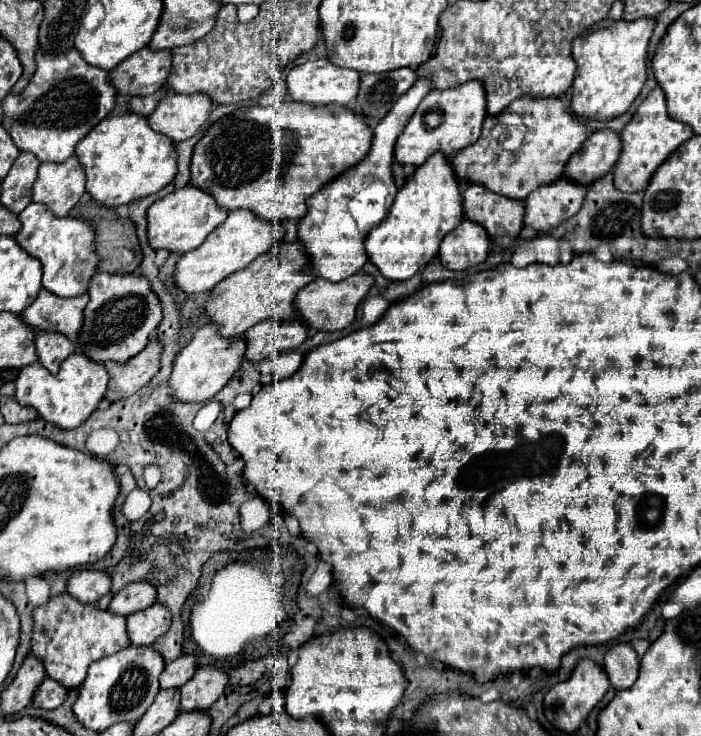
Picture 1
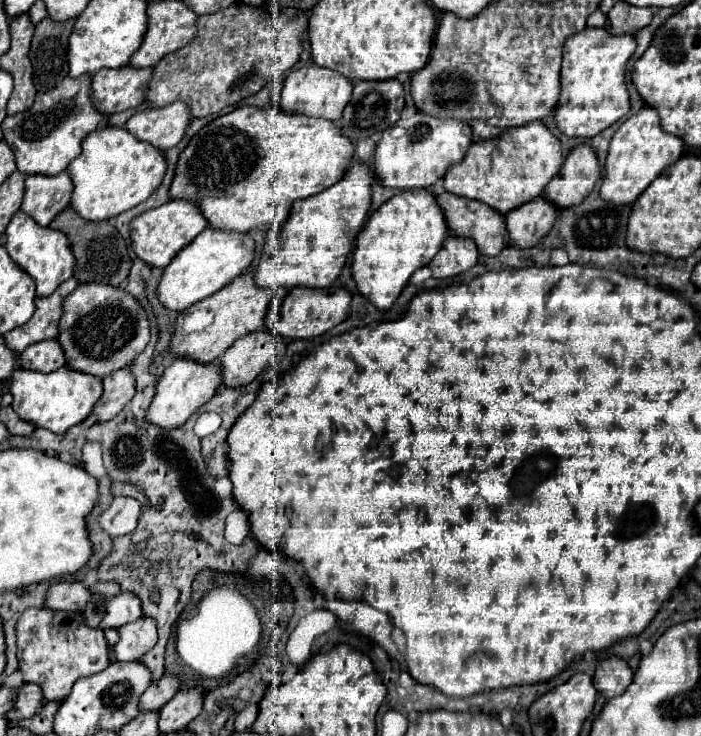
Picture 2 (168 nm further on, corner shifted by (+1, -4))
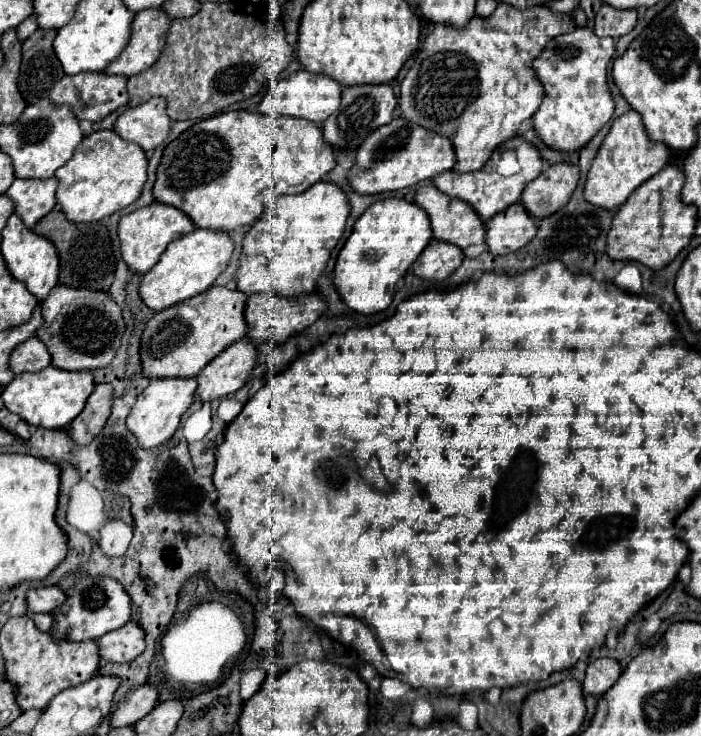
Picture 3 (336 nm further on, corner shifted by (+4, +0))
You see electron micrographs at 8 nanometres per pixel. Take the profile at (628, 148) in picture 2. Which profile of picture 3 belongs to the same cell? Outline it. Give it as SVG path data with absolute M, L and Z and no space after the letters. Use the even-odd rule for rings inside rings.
M628 110L626 114L618 116L612 122L610 132L606 134L592 162L592 168L588 172L586 186L584 186L584 198L594 206L600 206L606 210L618 210L626 202L626 198L642 182L658 174L668 164L668 160L670 160L668 146L664 146L664 142L652 142L648 138L648 132L644 130L644 122L640 114L636 114L634 110Z

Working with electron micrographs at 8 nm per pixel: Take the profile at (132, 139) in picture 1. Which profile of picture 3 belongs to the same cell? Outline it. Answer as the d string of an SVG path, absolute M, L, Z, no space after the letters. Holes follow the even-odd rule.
M98 130L84 138L82 148L60 168L56 178L60 186L56 190L56 200L62 212L72 222L98 222L128 204L132 204L146 180L148 180L148 158L140 146L118 138L114 130Z

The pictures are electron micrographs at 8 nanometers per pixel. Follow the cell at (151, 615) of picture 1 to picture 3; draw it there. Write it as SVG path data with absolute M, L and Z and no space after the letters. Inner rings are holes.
M126 622L100 638L100 656L112 662L132 662L144 646L144 632L140 630L140 624Z

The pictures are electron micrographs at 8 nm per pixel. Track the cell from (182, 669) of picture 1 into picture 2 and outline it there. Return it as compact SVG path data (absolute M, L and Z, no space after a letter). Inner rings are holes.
M165 674L159 678L159 682L153 682L139 698L139 712L157 712L161 706L175 696L179 690L179 680L171 674Z

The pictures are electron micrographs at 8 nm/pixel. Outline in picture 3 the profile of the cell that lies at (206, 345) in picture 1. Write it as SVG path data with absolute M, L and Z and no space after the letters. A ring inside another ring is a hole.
M152 378L150 380L148 388L138 396L138 400L126 420L128 430L132 430L132 434L136 434L140 446L154 448L154 446L166 442L168 438L172 438L172 434L178 430L180 416L194 402L196 386L198 386L196 378Z

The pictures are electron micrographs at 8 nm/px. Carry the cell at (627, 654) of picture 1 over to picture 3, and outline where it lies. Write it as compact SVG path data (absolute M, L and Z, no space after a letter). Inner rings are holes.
M598 658L588 664L586 676L584 676L584 692L602 696L606 690L610 690L616 680L622 674L622 666L614 658Z

